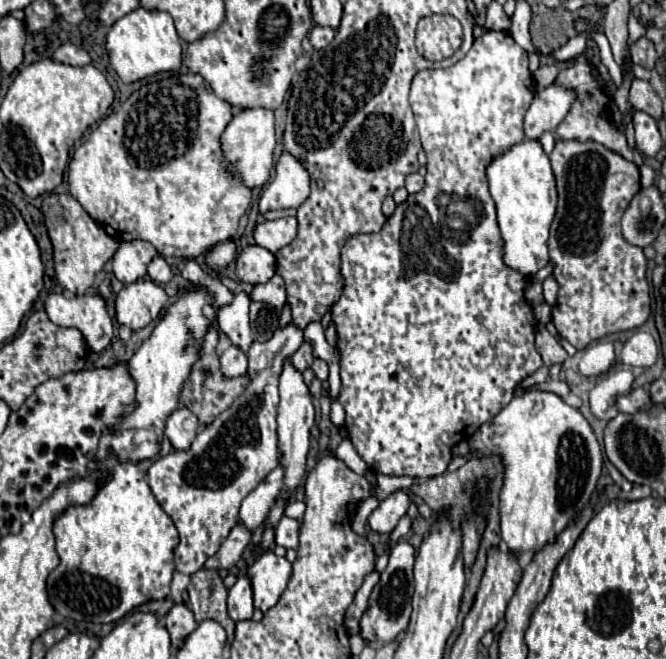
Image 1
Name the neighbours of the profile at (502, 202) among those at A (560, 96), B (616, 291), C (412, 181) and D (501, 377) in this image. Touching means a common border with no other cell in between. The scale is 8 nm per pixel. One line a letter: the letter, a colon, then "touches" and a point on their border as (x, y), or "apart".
A: touches (532, 140)
B: touches (555, 209)
C: apart
D: touches (496, 210)

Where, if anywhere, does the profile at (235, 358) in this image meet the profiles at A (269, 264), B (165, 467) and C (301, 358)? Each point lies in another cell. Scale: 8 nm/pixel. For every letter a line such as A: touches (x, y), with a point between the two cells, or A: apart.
A: apart
B: touches (246, 364)
C: apart

